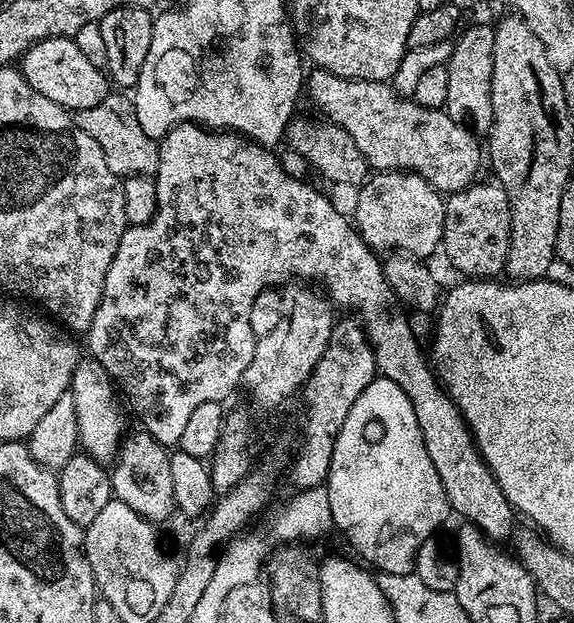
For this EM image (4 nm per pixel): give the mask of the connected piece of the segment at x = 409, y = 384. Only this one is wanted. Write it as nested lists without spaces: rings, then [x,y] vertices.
[[[178,124],[176,128],[167,131],[166,136],[159,140],[159,165],[153,179],[157,186],[155,216],[144,224],[128,226],[121,234],[121,242],[117,242],[117,254],[113,254],[113,262],[109,262],[109,274],[105,274],[103,297],[97,306],[97,314],[93,314],[93,322],[87,327],[85,333],[86,351],[97,362],[101,362],[101,366],[105,366],[108,377],[121,393],[126,407],[128,409],[131,407],[135,411],[136,418],[143,423],[140,424],[142,431],[149,433],[158,444],[178,445],[184,427],[193,414],[193,410],[197,410],[197,406],[214,400],[226,401],[226,396],[235,387],[237,389],[240,387],[245,370],[253,358],[257,339],[253,334],[253,326],[249,326],[249,310],[253,306],[253,298],[257,298],[257,294],[261,294],[266,288],[283,286],[288,282],[314,282],[322,289],[336,309],[348,308],[351,311],[348,313],[354,314],[362,321],[363,331],[366,332],[367,340],[371,343],[371,349],[375,355],[378,375],[397,382],[397,386],[401,386],[401,390],[405,390],[405,398],[409,398],[409,402],[413,402],[413,414],[417,414],[417,426],[421,426],[421,438],[425,438],[425,450],[429,450],[429,458],[437,469],[437,478],[441,478],[441,486],[445,490],[448,509],[454,515],[456,512],[457,515],[464,516],[462,519],[466,523],[480,528],[483,535],[492,542],[503,542],[506,536],[508,539],[514,533],[517,527],[516,509],[512,508],[509,498],[505,498],[497,478],[493,478],[489,466],[483,461],[483,455],[479,453],[475,437],[471,434],[471,427],[465,422],[461,410],[453,402],[453,398],[446,388],[443,387],[424,345],[423,348],[419,345],[419,340],[415,337],[410,322],[407,321],[406,314],[408,315],[408,313],[397,303],[396,294],[389,286],[389,282],[385,282],[383,266],[376,249],[365,243],[358,228],[348,217],[346,220],[339,213],[338,206],[325,193],[318,192],[307,180],[289,178],[289,174],[285,174],[285,170],[281,170],[279,157],[270,147],[256,144],[255,141],[248,140],[246,136],[240,136],[233,132],[205,128],[202,124]]]

